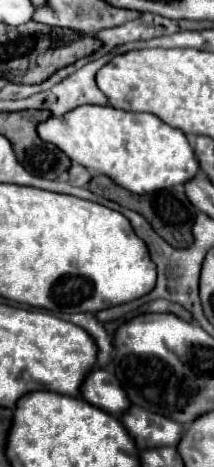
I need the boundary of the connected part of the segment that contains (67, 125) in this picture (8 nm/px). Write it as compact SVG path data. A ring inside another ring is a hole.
M78 106L64 116L48 118L46 122L38 124L38 136L44 142L58 146L72 162L82 164L94 172L106 174L110 180L120 184L122 188L134 194L148 194L150 190L164 190L174 184L184 184L198 172L198 162L194 158L194 150L178 128L168 126L154 114L146 112L122 112L112 106Z

